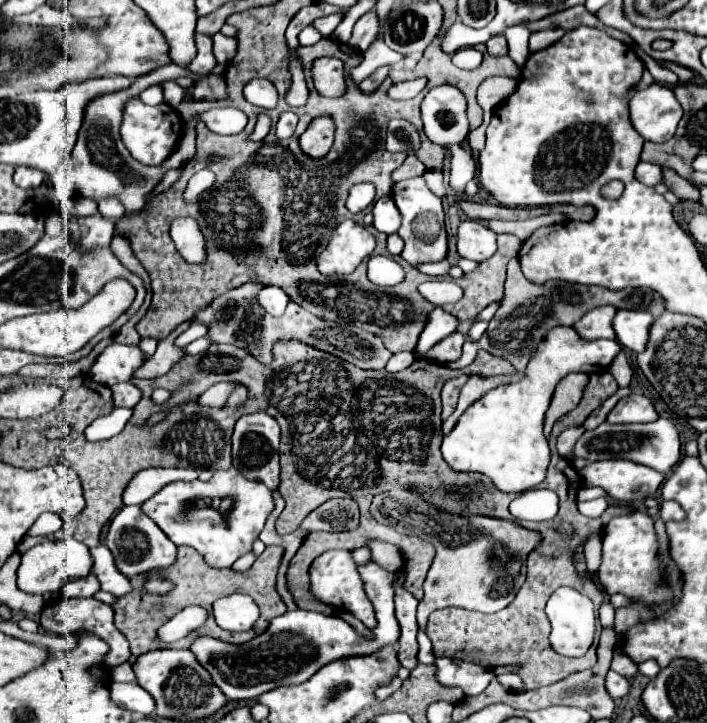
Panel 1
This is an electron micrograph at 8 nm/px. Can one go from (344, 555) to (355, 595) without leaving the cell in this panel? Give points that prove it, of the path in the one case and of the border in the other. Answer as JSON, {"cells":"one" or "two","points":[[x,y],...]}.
{"cells":"one","points":[[349,575]]}

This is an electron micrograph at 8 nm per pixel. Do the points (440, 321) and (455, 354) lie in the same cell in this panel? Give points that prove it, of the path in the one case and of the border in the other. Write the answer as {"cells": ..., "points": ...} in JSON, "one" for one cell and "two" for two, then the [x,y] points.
{"cells":"two","points":[[426,357],[427,352],[435,344],[456,332]]}

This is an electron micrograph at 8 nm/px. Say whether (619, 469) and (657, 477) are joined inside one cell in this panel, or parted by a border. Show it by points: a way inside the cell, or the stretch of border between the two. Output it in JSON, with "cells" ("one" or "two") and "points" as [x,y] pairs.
{"cells":"one","points":[[639,474]]}

